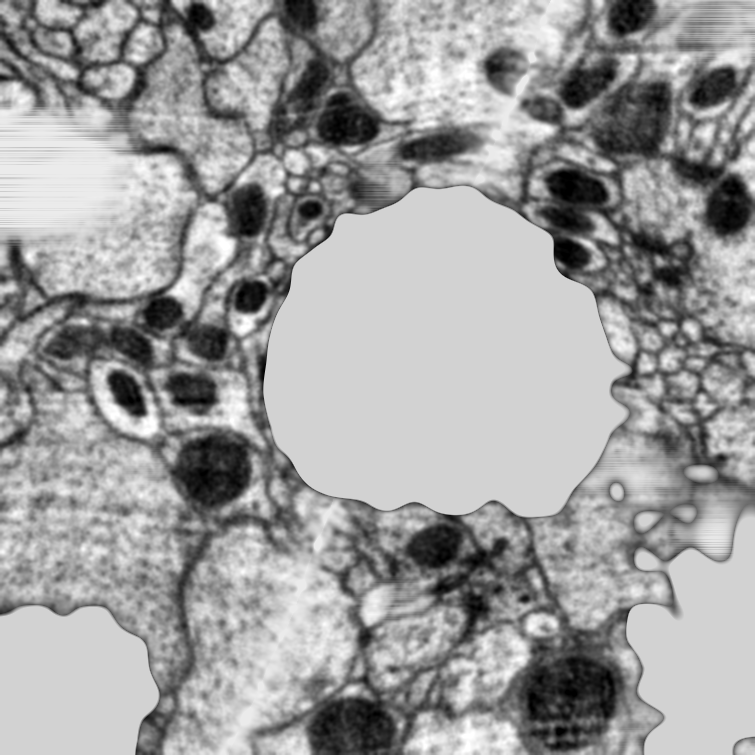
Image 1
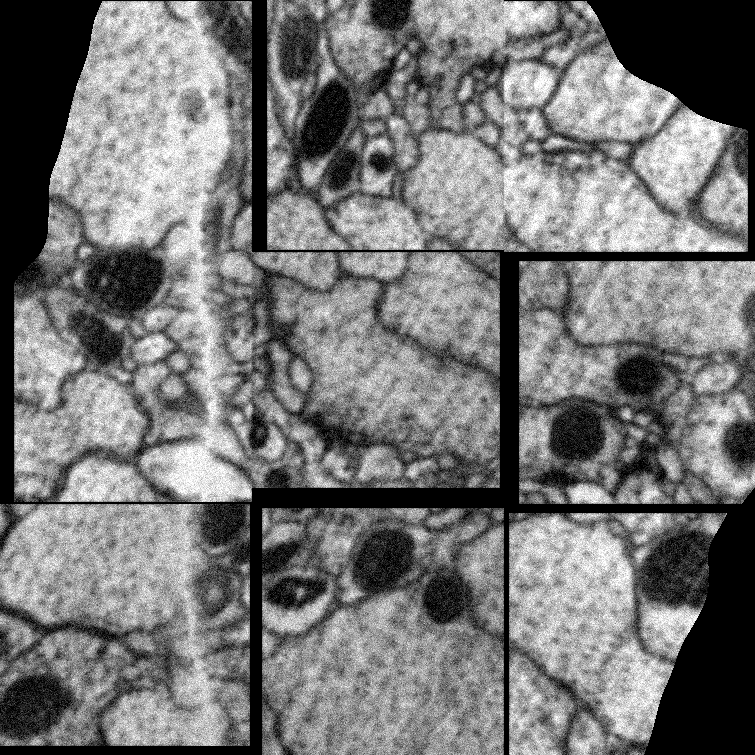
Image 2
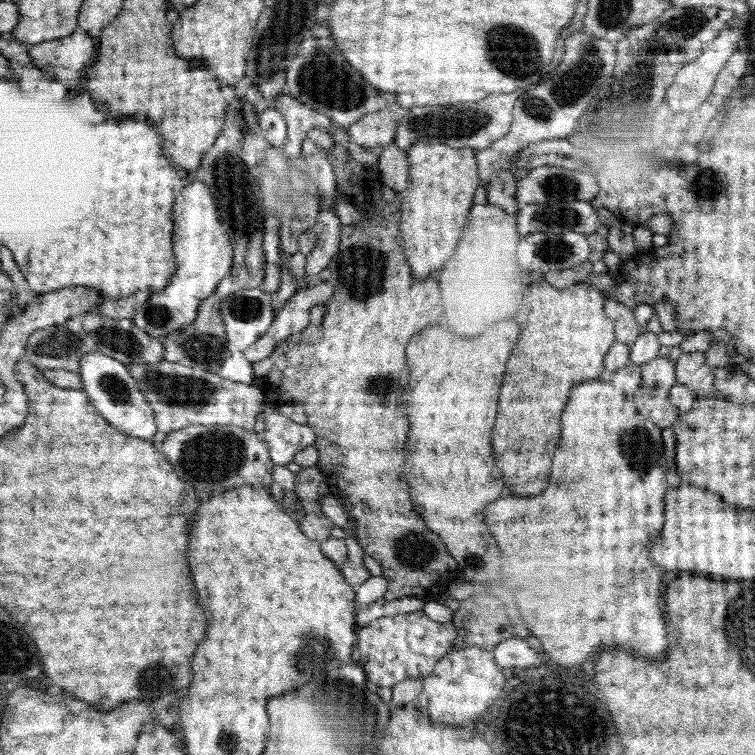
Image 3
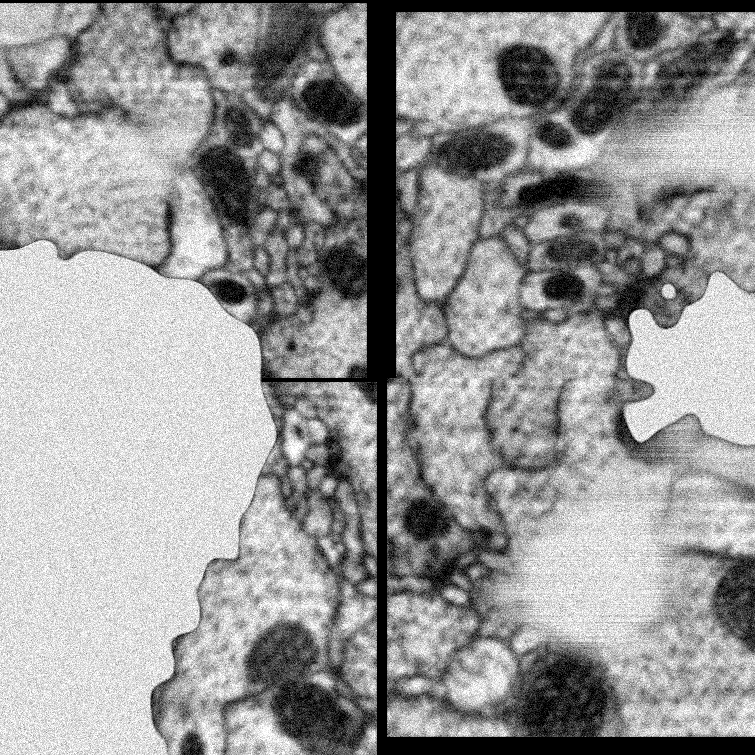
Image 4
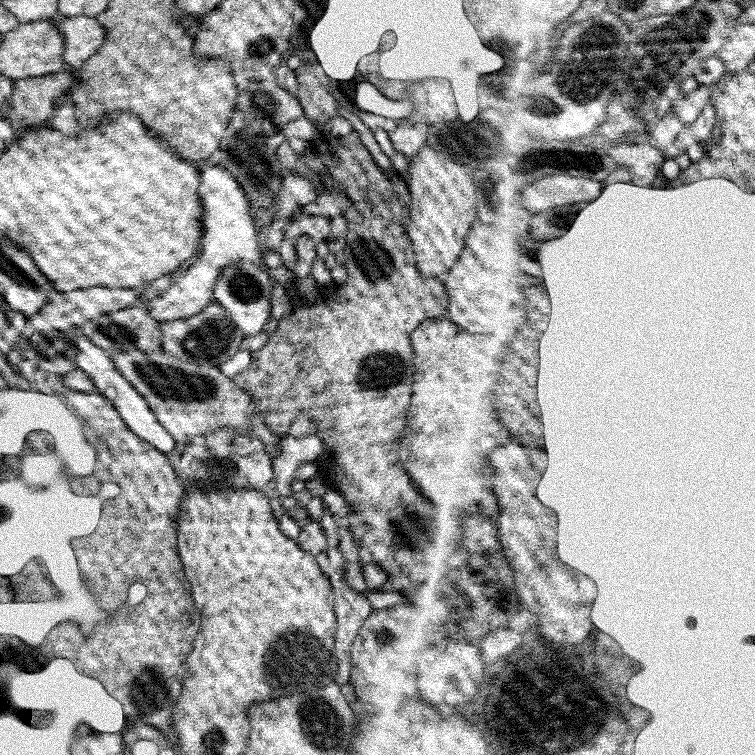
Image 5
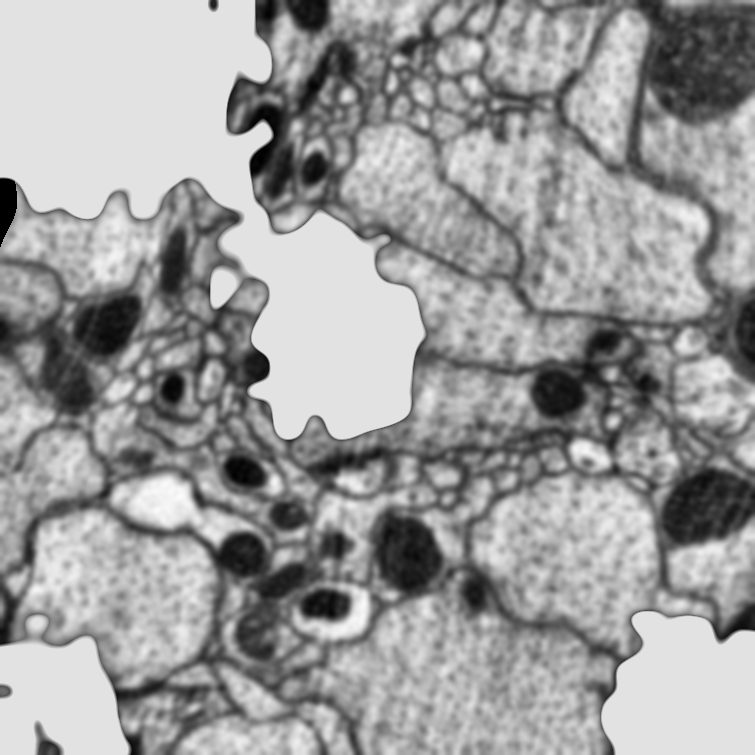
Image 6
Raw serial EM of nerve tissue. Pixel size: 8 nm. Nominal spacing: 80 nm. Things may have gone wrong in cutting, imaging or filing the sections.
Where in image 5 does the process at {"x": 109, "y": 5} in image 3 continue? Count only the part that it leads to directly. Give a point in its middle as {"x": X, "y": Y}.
{"x": 82, "y": 36}

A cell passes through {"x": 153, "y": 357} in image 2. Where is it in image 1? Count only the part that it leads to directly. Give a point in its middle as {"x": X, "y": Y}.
{"x": 298, "y": 164}

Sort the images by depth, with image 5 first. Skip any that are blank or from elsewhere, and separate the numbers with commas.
5, 4, 3, 1, 6, 2

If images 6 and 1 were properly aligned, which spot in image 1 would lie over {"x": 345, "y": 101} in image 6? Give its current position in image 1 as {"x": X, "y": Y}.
{"x": 638, "y": 282}

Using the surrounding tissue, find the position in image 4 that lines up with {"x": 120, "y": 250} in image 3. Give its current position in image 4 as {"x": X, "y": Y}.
{"x": 108, "y": 242}

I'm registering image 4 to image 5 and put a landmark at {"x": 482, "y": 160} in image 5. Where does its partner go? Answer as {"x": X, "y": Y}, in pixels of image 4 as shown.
{"x": 492, "y": 165}

